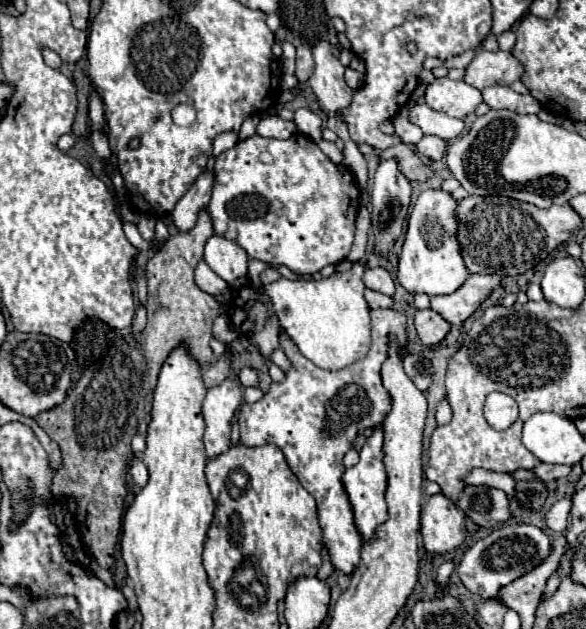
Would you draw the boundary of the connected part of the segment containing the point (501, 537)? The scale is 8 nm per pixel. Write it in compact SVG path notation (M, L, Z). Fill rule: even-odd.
M505 523L501 527L495 527L487 537L469 547L463 561L457 565L457 573L471 593L483 599L493 599L503 585L509 585L511 581L541 565L549 557L549 553L551 539L543 529L527 523Z

